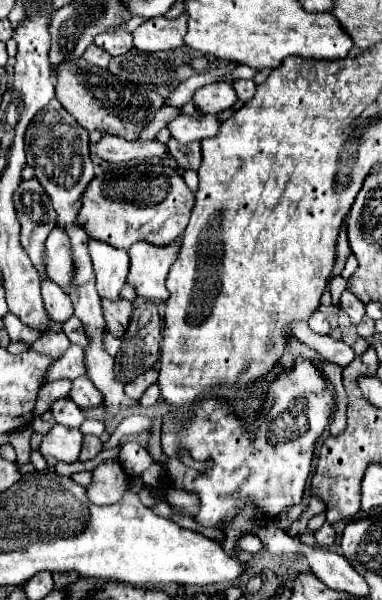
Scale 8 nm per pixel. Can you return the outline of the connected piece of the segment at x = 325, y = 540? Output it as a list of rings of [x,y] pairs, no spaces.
[[[325,523],[319,531],[315,531],[315,539],[321,547],[331,547],[333,541],[335,541],[335,529]]]

